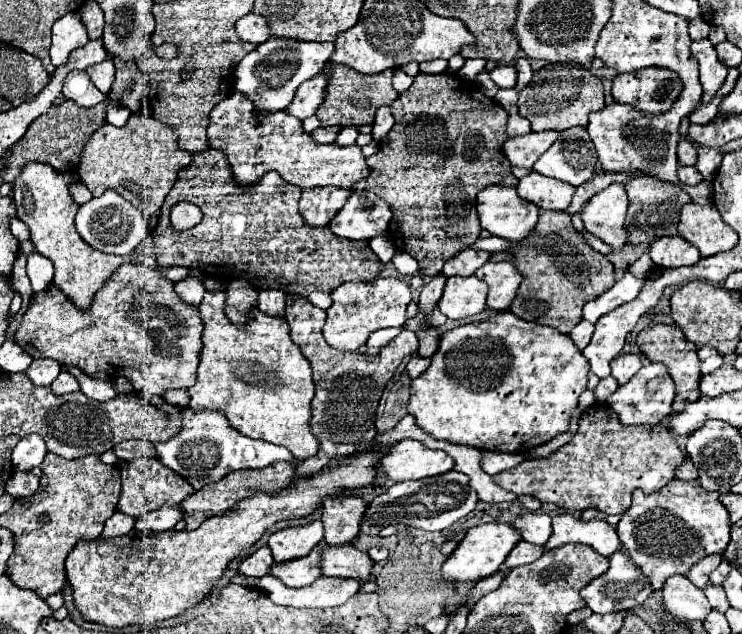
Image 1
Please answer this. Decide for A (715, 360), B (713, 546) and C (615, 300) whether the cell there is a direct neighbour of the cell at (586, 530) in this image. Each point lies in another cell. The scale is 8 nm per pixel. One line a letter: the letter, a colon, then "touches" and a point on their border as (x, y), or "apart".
A: apart
B: touches (619, 537)
C: apart

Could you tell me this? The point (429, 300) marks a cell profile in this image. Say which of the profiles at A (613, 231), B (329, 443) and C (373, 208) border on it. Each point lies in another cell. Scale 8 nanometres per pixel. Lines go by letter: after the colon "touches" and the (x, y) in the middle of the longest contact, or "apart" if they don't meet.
A: apart
B: touches (410, 330)
C: apart

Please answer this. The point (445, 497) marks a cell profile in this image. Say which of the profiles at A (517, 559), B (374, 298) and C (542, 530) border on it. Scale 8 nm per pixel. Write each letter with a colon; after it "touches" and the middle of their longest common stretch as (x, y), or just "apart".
A: apart
B: apart
C: apart

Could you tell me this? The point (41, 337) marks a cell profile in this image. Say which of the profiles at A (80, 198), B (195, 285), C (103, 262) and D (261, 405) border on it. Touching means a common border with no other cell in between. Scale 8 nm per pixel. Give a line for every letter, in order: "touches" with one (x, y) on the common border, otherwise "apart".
A: apart
B: touches (181, 298)
C: touches (94, 295)
D: touches (201, 348)

